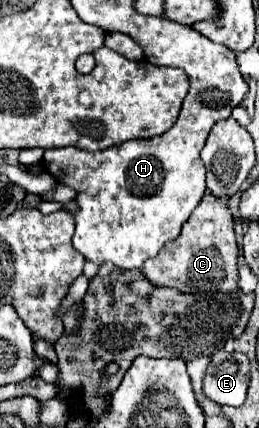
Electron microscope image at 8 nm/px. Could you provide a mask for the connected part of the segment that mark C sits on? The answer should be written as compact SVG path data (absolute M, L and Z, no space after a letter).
M205 194L201 204L193 210L191 220L185 222L181 236L165 244L153 260L147 260L141 272L153 286L169 286L181 292L199 292L209 288L221 290L221 284L217 286L217 282L237 282L237 256L239 248L229 206Z

